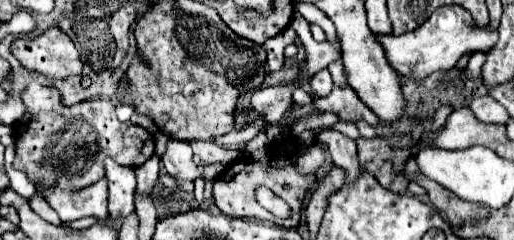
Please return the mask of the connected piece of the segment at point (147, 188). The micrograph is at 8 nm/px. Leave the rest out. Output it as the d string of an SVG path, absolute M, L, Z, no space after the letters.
M151 156L143 166L139 166L135 170L135 174L137 174L137 184L139 184L137 192L139 194L141 192L151 192L155 182L157 182L157 176L159 176L159 158Z

